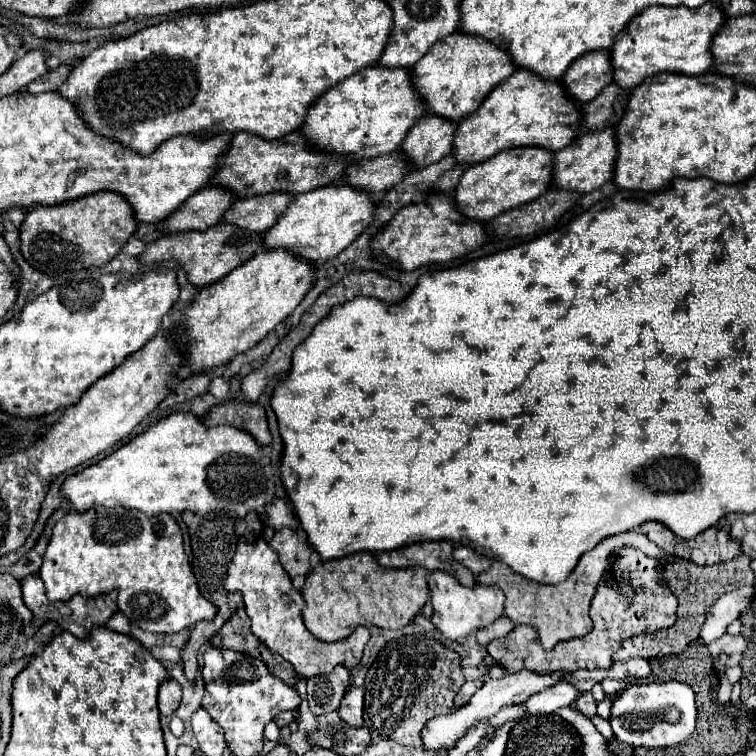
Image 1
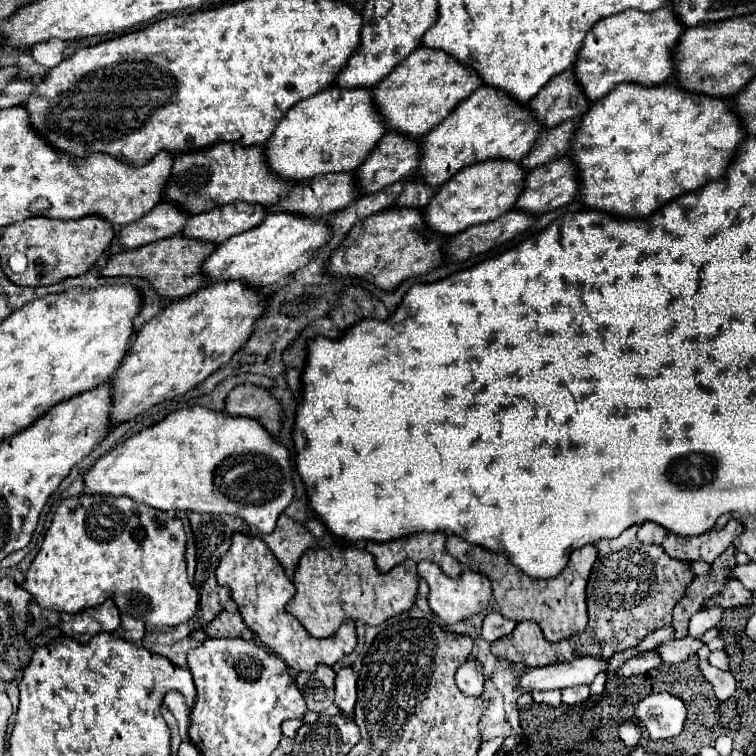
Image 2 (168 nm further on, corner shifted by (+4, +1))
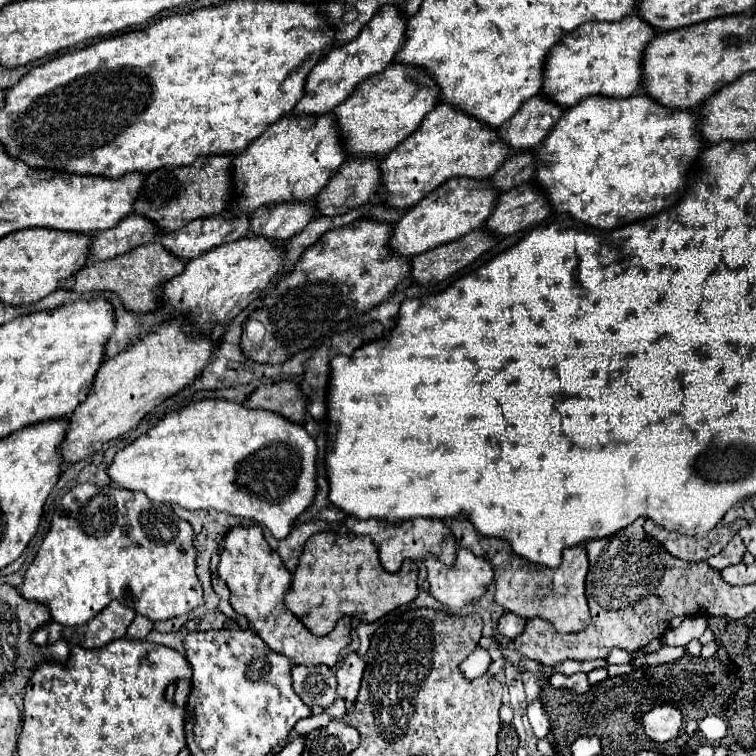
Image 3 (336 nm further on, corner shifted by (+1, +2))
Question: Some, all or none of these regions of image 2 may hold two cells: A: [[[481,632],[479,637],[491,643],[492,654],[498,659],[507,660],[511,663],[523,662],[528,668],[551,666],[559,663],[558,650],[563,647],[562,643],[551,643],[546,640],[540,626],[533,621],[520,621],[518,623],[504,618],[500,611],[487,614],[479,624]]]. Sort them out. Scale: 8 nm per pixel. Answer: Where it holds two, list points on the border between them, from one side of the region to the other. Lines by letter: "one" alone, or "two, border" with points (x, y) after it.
A: two, border (517, 623), (509, 633), (491, 643)

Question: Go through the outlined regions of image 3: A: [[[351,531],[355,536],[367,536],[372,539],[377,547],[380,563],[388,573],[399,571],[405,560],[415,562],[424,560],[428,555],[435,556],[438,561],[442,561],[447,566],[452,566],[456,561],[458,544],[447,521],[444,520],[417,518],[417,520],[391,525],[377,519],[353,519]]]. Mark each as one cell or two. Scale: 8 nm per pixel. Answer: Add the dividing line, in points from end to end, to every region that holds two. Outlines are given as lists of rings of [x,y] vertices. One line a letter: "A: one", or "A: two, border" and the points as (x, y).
A: one

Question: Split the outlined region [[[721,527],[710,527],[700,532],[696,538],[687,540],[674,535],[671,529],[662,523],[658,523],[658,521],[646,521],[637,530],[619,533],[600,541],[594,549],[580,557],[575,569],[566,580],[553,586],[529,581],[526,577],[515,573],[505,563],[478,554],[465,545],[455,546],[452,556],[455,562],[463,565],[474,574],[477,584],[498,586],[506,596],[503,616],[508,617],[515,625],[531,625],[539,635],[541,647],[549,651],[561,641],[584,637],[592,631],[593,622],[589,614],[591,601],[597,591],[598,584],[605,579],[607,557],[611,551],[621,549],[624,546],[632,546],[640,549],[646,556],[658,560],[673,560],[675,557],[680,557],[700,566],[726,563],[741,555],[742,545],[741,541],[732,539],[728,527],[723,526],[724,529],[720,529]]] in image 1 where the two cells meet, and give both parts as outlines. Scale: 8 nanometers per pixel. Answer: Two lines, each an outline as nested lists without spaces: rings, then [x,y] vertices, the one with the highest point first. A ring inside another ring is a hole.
[[[646,521],[638,530],[665,553],[692,561],[695,565],[711,566],[732,561],[742,553],[741,541],[732,539],[729,528],[713,526],[694,539],[681,539],[666,525]]]
[[[631,530],[600,541],[594,549],[580,557],[575,569],[566,580],[552,586],[529,581],[526,577],[515,573],[505,563],[478,554],[476,551],[465,547],[465,545],[455,546],[452,556],[455,562],[463,565],[474,574],[477,584],[498,586],[506,596],[503,616],[508,617],[515,625],[531,625],[539,635],[541,647],[549,651],[561,641],[584,637],[592,631],[593,622],[589,610],[598,584],[605,579],[607,557],[611,551],[621,549],[624,546],[640,549],[646,556],[658,560],[673,560],[675,558],[675,556],[665,553],[663,549],[649,541],[640,530]]]

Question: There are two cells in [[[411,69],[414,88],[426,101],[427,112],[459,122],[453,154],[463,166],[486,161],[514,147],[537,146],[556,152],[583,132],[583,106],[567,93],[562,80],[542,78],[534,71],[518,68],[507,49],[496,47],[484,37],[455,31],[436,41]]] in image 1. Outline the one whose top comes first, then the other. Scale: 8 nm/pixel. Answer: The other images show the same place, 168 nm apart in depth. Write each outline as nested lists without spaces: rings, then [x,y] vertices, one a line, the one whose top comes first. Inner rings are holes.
[[[459,30],[436,41],[411,69],[414,88],[426,101],[427,112],[459,122],[479,109],[491,91],[519,68],[507,49],[496,47],[478,35],[461,34]]]
[[[519,68],[491,91],[479,109],[459,121],[453,154],[459,164],[472,166],[514,147],[537,146],[556,152],[568,147],[583,132],[583,115],[583,106],[567,93],[562,80],[542,78],[534,71]]]

